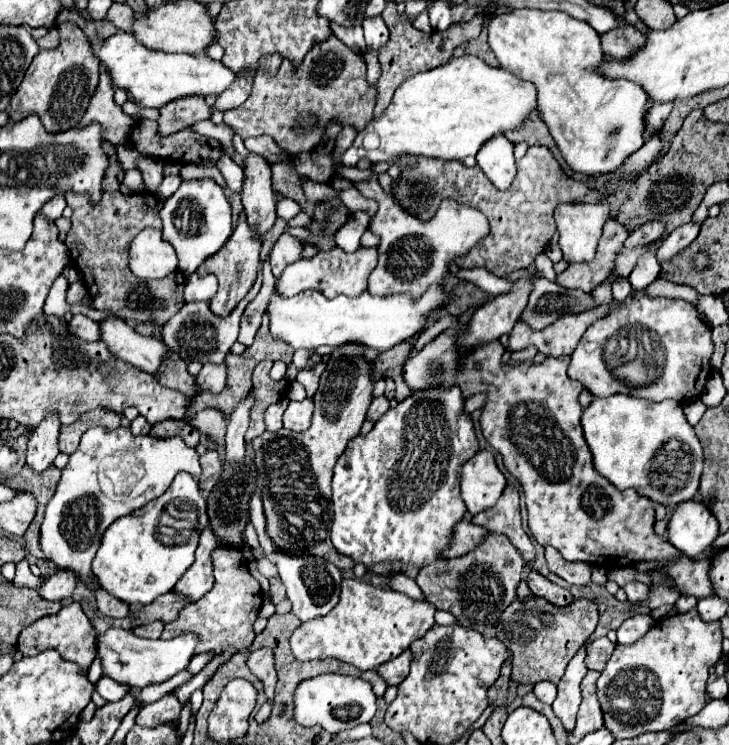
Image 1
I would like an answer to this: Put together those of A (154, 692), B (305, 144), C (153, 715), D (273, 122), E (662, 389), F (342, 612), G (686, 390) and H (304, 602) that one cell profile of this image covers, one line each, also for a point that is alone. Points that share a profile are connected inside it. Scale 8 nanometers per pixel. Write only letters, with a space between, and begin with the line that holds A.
A
B D
C
E G
F
H

